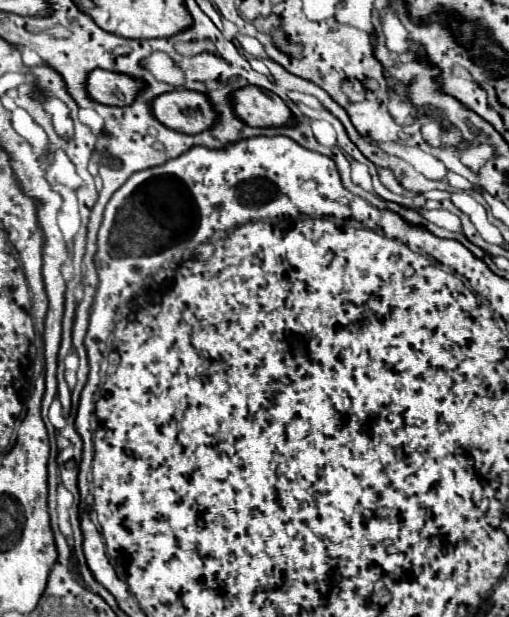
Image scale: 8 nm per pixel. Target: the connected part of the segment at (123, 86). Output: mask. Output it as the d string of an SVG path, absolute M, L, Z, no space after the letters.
M95 69L87 79L87 91L91 99L103 105L127 105L135 101L135 95L143 91L147 83L143 79L131 79L129 75L119 75L115 71Z

